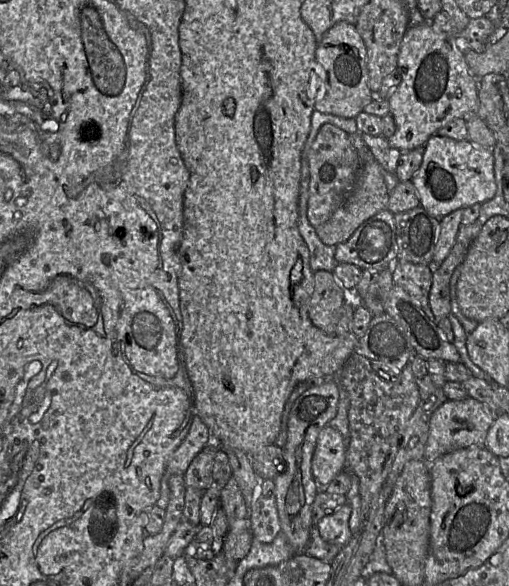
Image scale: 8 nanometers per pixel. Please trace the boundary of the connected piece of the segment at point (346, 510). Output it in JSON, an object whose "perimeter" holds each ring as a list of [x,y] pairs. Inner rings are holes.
{"perimeter":[[[346,503],[332,514],[323,517],[317,525],[321,538],[339,547],[348,544],[352,537],[349,526],[351,511],[351,505]]]}

